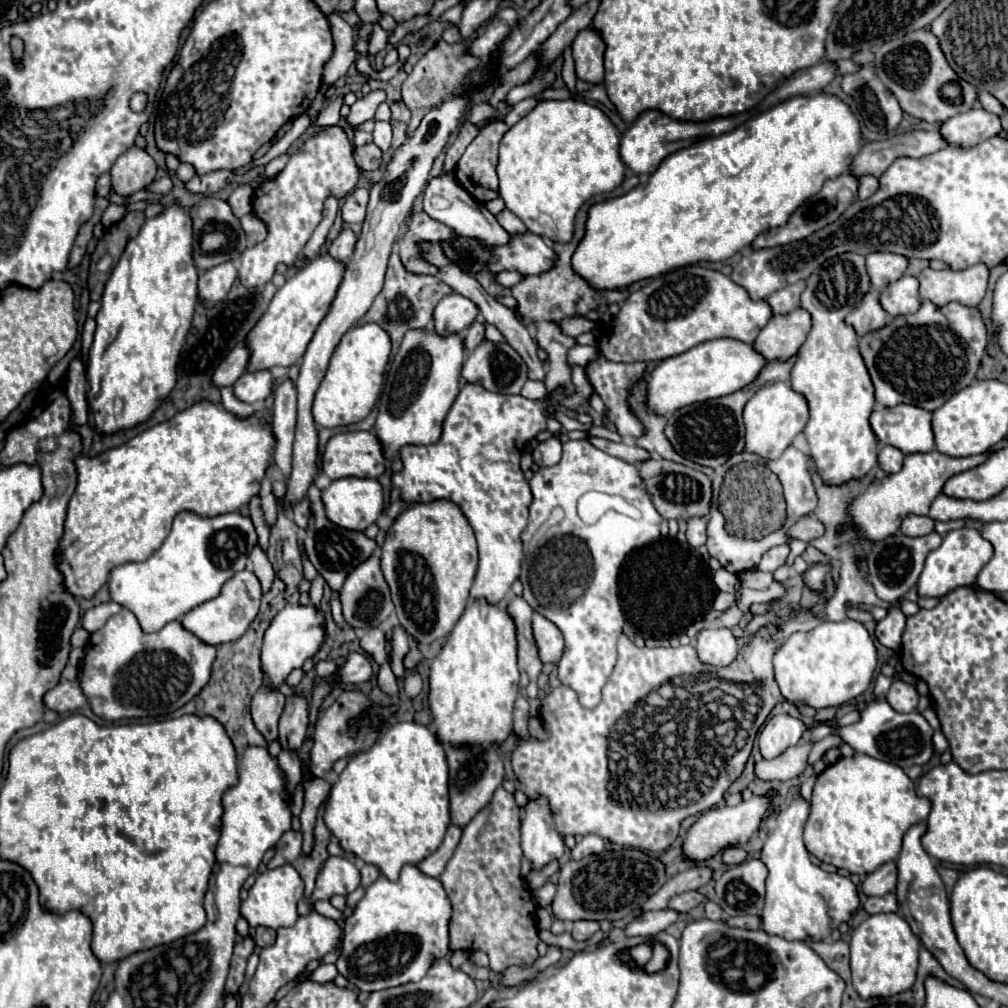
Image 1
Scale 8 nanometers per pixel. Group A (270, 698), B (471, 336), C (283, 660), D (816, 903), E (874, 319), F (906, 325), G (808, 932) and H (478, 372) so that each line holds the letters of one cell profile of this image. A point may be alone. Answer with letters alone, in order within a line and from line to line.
A
B
C
D G
E
F
H

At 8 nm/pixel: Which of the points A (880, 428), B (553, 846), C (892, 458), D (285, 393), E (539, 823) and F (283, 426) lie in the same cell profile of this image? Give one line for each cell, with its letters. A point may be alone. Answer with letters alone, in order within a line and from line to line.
A
B E
C
D F

